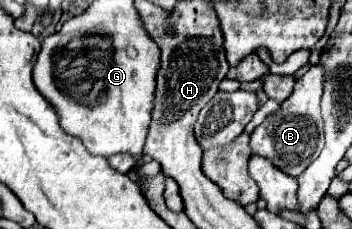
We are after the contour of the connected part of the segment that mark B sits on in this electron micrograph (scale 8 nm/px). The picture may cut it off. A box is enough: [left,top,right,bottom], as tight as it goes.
[251,65,323,177]

